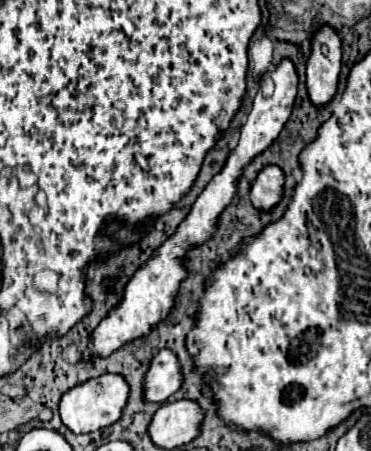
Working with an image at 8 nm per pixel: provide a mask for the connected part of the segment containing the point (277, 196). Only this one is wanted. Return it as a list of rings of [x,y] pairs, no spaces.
[[[268,165],[258,173],[252,189],[250,201],[260,211],[274,209],[284,197],[284,171],[276,165]]]

